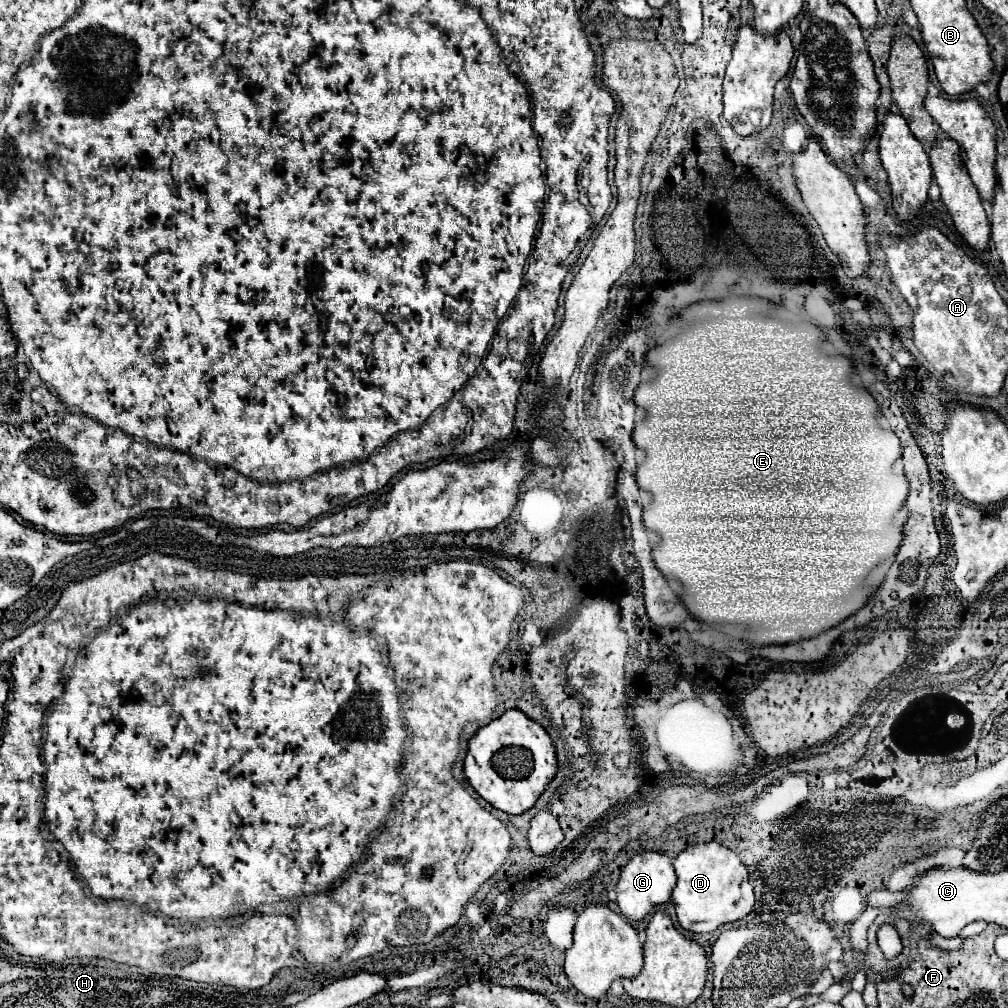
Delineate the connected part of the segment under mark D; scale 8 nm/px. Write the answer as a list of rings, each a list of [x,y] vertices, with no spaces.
[[[718,842],[694,844],[674,860],[678,882],[672,890],[678,924],[690,932],[714,932],[724,924],[746,918],[754,908],[754,890],[740,858]]]

